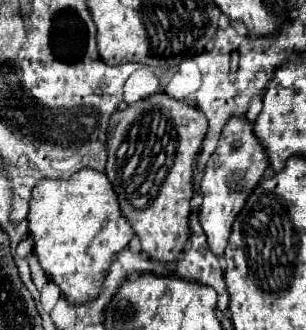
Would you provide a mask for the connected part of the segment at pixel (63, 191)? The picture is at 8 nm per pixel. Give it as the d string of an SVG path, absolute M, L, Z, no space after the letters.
M81 169L81 173L75 173L73 177L69 177L69 181L41 179L33 187L27 221L29 221L29 233L35 241L35 255L39 257L43 271L59 285L65 297L73 303L83 303L99 293L101 277L109 269L111 257L117 251L125 249L133 237L129 223L119 211L117 195L113 193L113 187L107 175L95 169Z

